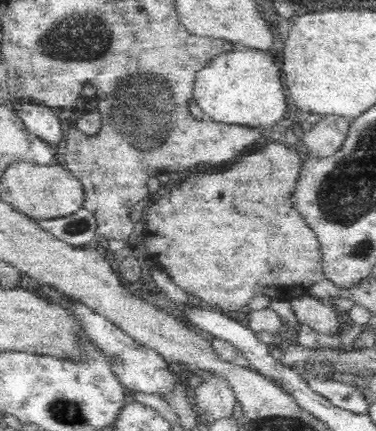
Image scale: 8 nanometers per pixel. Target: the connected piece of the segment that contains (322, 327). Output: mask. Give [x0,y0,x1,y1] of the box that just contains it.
[290,295,342,334]

